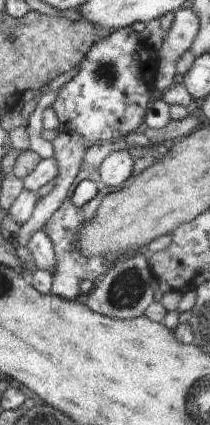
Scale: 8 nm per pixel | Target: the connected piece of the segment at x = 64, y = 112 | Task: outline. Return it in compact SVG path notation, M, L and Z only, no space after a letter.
M130 26L114 30L94 43L83 57L76 76L66 82L51 105L60 121L59 131L82 135L88 145L125 139L144 121L150 103L150 57Z

